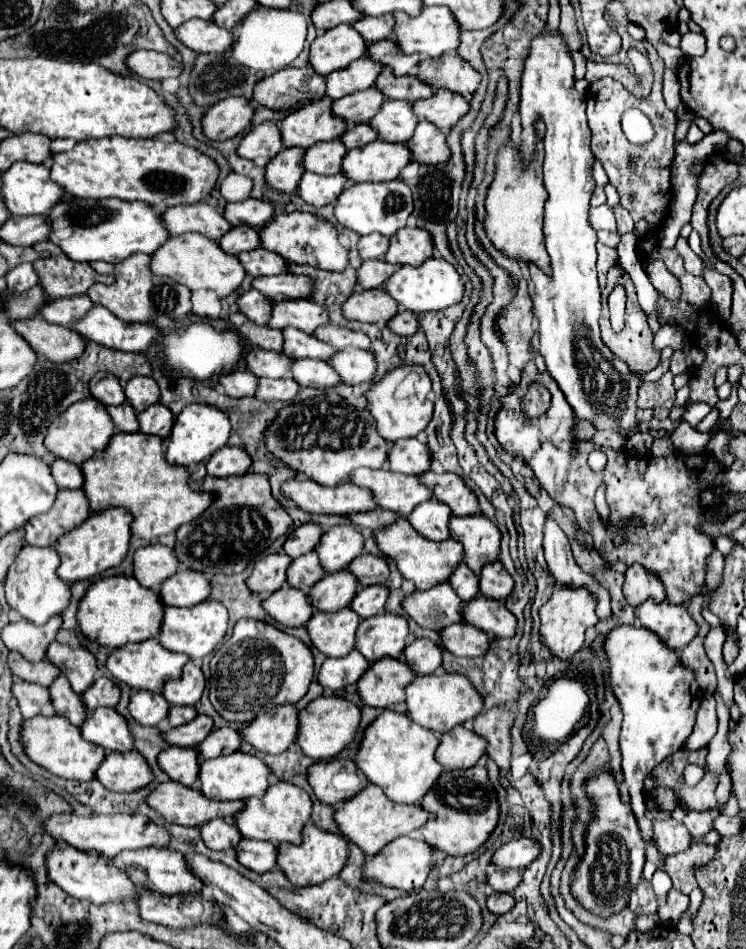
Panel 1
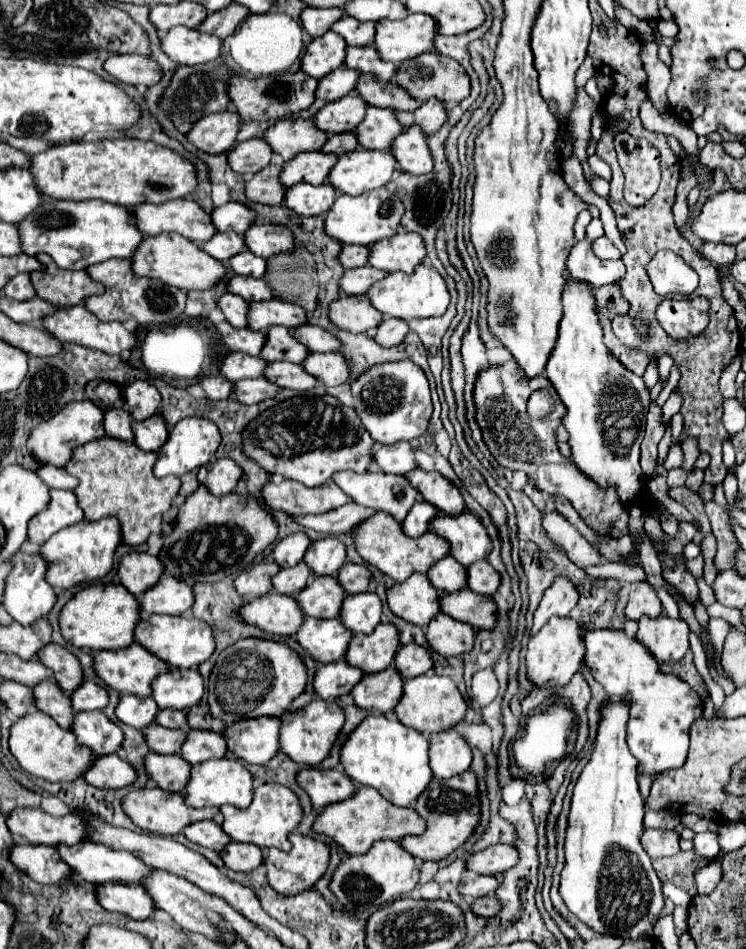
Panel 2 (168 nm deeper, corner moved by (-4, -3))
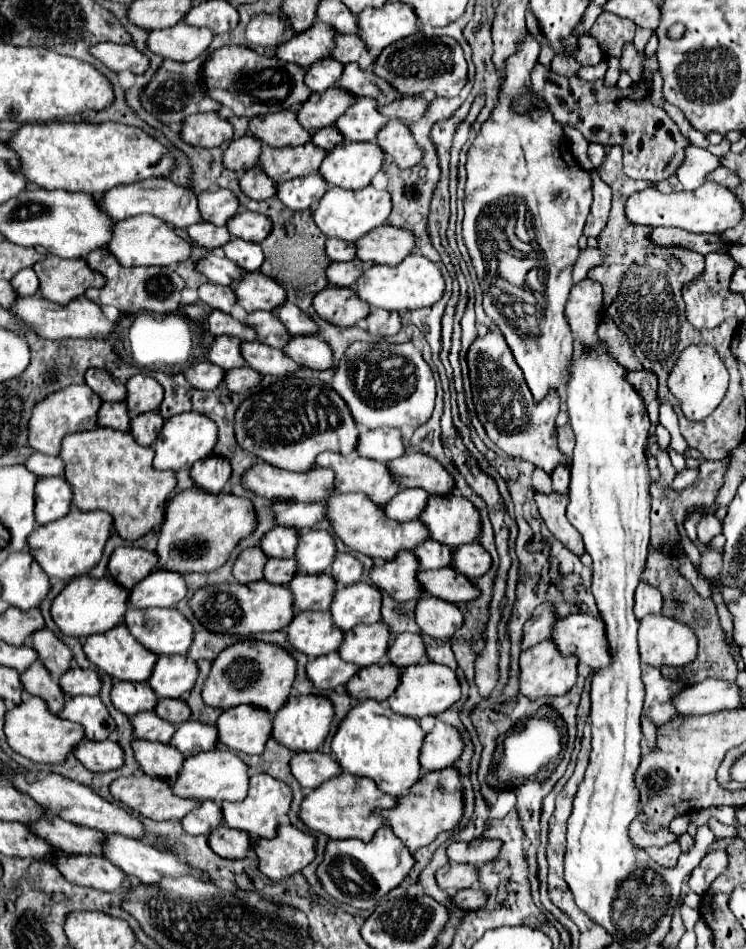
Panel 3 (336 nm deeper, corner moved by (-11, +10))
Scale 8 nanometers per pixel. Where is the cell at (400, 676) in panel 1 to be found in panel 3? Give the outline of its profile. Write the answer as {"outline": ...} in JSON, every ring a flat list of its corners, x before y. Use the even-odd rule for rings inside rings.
{"outline":[[387,661,377,663,373,667,363,667,355,673,355,679,345,685,347,693,353,699,375,699,385,701,399,685,399,669]]}

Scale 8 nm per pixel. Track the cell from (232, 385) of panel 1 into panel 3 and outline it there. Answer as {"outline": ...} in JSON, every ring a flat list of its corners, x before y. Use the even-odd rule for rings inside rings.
{"outline":[[207,361,187,367,183,371,183,375,191,387,201,389,201,391,213,391,223,381,223,369,207,363]]}

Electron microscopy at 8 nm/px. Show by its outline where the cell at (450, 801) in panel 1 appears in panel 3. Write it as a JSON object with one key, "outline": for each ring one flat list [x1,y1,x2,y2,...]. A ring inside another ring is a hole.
{"outline":[[447,767,423,775,411,787,409,795,397,799,397,805,393,809,383,809,379,811,379,815,389,823,393,833,407,845,411,853,423,845,429,845,439,833,453,831,463,815,463,787,461,787,459,771]]}

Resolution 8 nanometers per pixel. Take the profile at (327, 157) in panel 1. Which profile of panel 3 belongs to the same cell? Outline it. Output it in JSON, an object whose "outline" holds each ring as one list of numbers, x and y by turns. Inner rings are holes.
{"outline":[[305,143,299,147,263,147,259,155,259,165,275,183,283,183,295,177,307,177,319,173,319,165,325,159,325,151]]}

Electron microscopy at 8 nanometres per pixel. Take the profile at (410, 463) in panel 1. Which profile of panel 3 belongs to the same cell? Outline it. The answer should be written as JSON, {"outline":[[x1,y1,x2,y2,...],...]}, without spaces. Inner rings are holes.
{"outline":[[379,427,375,431,363,431,359,435,359,443,355,449,359,455,367,459,375,459,379,463,389,463,391,459,405,453,405,443,401,439,399,429]]}

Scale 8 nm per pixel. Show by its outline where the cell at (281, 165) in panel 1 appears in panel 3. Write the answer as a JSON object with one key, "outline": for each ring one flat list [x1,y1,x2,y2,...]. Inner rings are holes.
{"outline":[[253,167,247,169,241,177,239,177,239,187,243,189,243,193,255,201,263,201,269,199,277,193,275,183,261,171,261,167]]}

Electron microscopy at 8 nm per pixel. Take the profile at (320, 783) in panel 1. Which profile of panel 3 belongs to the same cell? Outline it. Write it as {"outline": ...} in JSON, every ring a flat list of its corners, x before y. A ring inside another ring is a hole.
{"outline":[[295,753,291,759,291,773,301,783,303,789,311,791,331,777,341,773,341,767,335,759,325,753]]}

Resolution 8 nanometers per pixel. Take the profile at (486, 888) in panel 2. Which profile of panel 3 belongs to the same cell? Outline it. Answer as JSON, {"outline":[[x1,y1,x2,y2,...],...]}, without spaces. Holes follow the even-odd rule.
{"outline":[[447,863,447,867,441,867,435,871,435,881,443,891,455,893,459,889,475,887,477,885,475,875,477,875,475,867,461,865,461,863]]}

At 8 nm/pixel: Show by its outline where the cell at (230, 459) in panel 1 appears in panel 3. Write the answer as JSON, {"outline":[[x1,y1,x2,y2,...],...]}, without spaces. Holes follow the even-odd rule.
{"outline":[[211,455,211,457,201,459,199,463,195,463,191,467,193,483,199,489,203,489,207,493,213,493,213,495,223,491,223,487,229,481,229,477,231,477,231,465,223,457]]}

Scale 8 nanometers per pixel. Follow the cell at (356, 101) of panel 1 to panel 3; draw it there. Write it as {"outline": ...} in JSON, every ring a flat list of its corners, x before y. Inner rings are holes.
{"outline":[[329,87,323,93,311,93,307,103,301,105,301,111,297,111,297,119,307,131,317,131,333,125,351,103,355,103,353,95,341,87]]}

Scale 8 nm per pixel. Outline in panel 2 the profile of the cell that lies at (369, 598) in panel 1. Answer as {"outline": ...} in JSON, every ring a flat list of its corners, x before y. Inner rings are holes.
{"outline":[[362,592,356,596,346,596,340,612,340,620,354,634,368,634,376,628,382,614,382,602,374,592]]}

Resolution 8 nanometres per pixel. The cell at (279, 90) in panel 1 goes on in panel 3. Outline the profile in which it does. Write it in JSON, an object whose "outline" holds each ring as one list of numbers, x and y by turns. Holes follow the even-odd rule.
{"outline":[[229,45,213,51,203,63,203,87,211,99,229,107,237,117,257,117,301,105,311,91,303,83,303,67,277,57,263,57,249,47]]}

